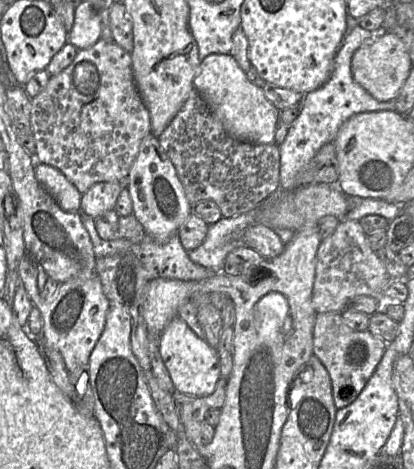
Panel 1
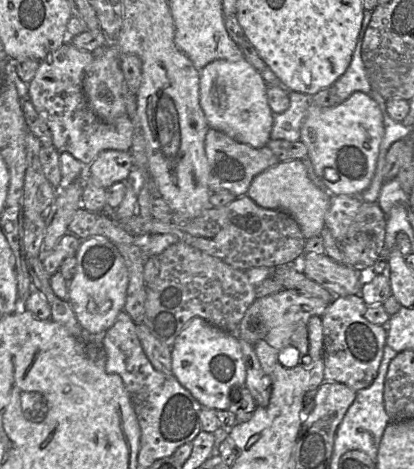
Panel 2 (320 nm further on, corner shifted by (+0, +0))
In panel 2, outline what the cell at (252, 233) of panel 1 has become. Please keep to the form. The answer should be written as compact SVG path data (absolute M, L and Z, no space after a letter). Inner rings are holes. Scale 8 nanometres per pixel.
M304 254L303 274L336 297L359 295L363 287L360 271L339 264L326 254Z

